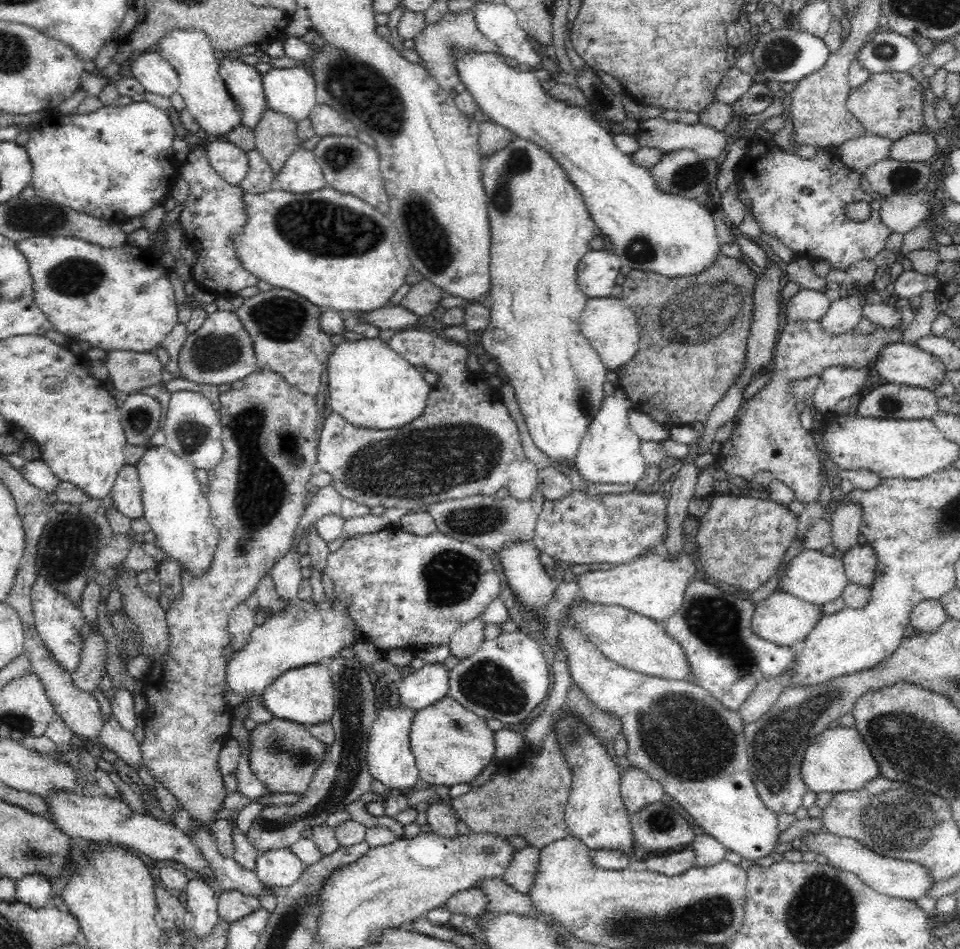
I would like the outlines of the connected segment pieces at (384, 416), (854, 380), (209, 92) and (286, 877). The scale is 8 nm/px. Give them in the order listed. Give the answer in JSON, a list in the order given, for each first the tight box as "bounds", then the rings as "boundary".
[{"bounds":[327,337,431,430],"boundary":[[[378,337],[343,341],[334,346],[334,350],[329,353],[327,364],[327,390],[329,390],[330,398],[328,404],[332,411],[343,416],[352,426],[388,430],[410,424],[423,413],[431,385],[426,383],[423,374],[416,369],[415,363],[394,352],[392,348],[388,347],[386,341],[384,342]]]},{"bounds":[813,365,871,414],"boundary":[[[834,365],[826,368],[826,370],[823,370],[819,375],[820,382],[815,390],[813,406],[823,414],[834,412],[839,400],[844,400],[844,398],[848,398],[861,390],[865,380],[871,377],[871,372],[871,368],[866,367],[846,368],[845,366]]]},{"bounds":[158,30,241,136],"boundary":[[[172,30],[158,42],[158,53],[178,74],[177,92],[184,99],[185,108],[206,131],[207,136],[226,136],[231,128],[241,124],[240,113],[219,74],[220,55],[204,32]]]},{"bounds":[255,848,305,889],"boundary":[[[272,848],[257,855],[255,873],[270,889],[292,886],[298,882],[305,864],[289,848]]]}]

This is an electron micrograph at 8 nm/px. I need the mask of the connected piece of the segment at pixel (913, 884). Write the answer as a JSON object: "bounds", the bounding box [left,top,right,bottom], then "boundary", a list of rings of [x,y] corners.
{"bounds":[796,828,936,901],"boundary":[[[822,828],[818,832],[807,831],[796,838],[796,843],[803,843],[809,850],[826,856],[827,862],[836,868],[851,872],[870,888],[891,898],[916,901],[921,896],[927,896],[928,889],[936,882],[931,878],[929,870],[922,864],[911,860],[900,860],[891,856],[882,856],[871,848],[866,848],[854,838],[840,837],[830,833],[824,833]]]}

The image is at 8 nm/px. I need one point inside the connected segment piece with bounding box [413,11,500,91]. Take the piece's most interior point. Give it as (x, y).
(436, 45)

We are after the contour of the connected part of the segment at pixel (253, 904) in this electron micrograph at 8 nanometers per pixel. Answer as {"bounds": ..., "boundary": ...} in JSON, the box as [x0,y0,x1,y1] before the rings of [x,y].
{"bounds":[217,890,259,924],"boundary":[[[224,890],[217,902],[219,918],[229,924],[256,912],[259,907],[258,897],[244,896],[242,892],[237,890]]]}

